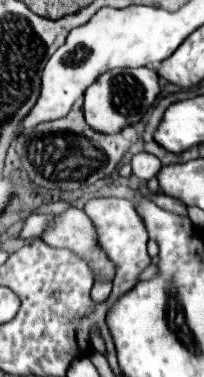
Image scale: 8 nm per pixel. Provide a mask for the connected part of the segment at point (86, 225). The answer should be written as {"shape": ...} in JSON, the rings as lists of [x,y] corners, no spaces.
{"shape":[[[68,208],[62,214],[56,214],[40,238],[48,246],[74,250],[90,262],[96,278],[112,280],[114,264],[110,264],[110,260],[96,248],[94,226],[80,208]]]}

